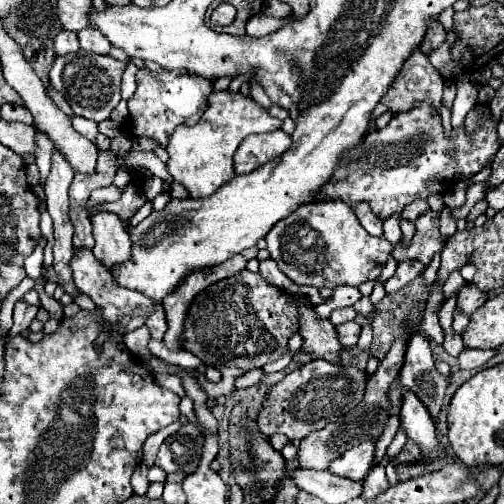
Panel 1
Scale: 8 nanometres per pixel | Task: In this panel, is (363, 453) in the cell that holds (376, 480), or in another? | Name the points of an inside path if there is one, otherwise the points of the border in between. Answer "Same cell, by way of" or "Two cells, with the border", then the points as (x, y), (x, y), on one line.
Two cells, with the border (363, 480), (371, 472), (371, 469), (374, 469), (378, 465)

